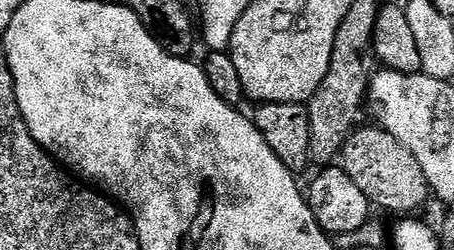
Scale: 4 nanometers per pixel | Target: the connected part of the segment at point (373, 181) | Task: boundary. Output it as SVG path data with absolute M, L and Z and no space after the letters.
M364 125L356 129L343 145L341 151L341 169L348 174L365 192L365 196L371 201L372 207L388 210L395 216L411 216L416 213L418 206L423 206L429 198L429 187L425 172L421 172L421 164L409 152L409 148L402 146L389 132L378 125Z

